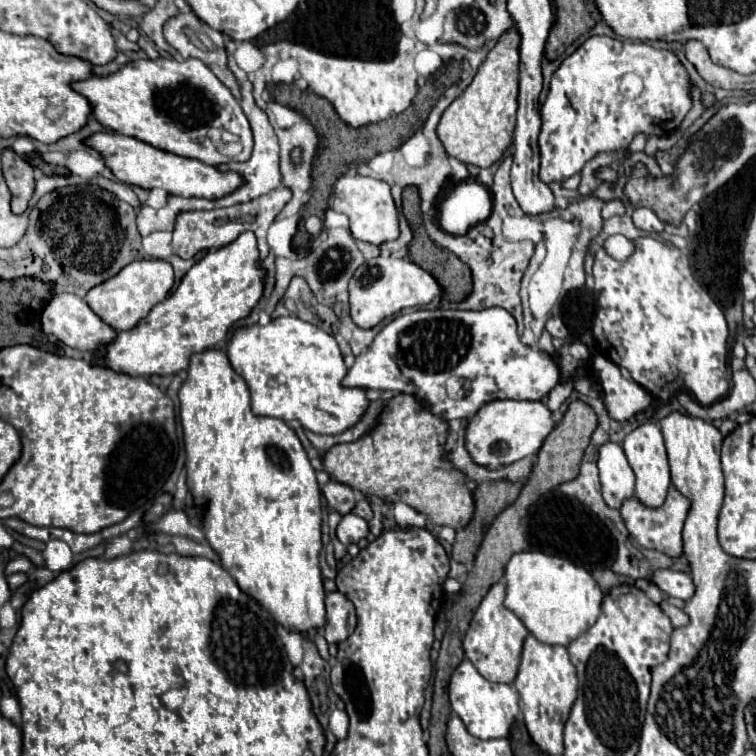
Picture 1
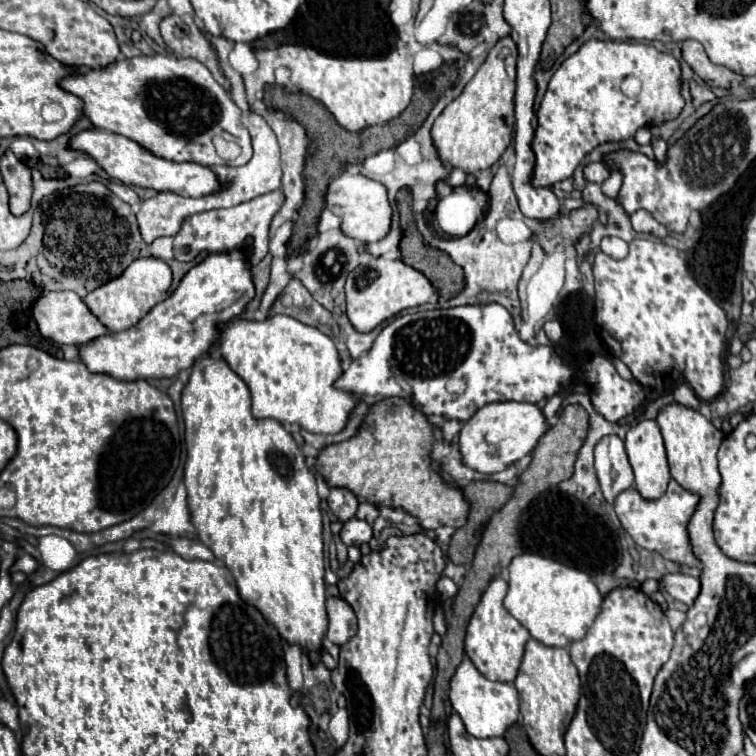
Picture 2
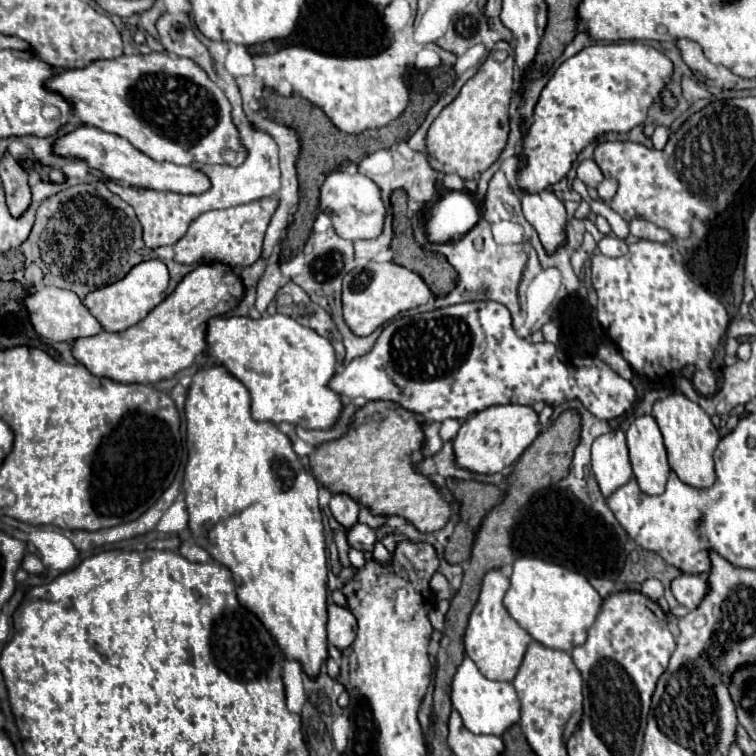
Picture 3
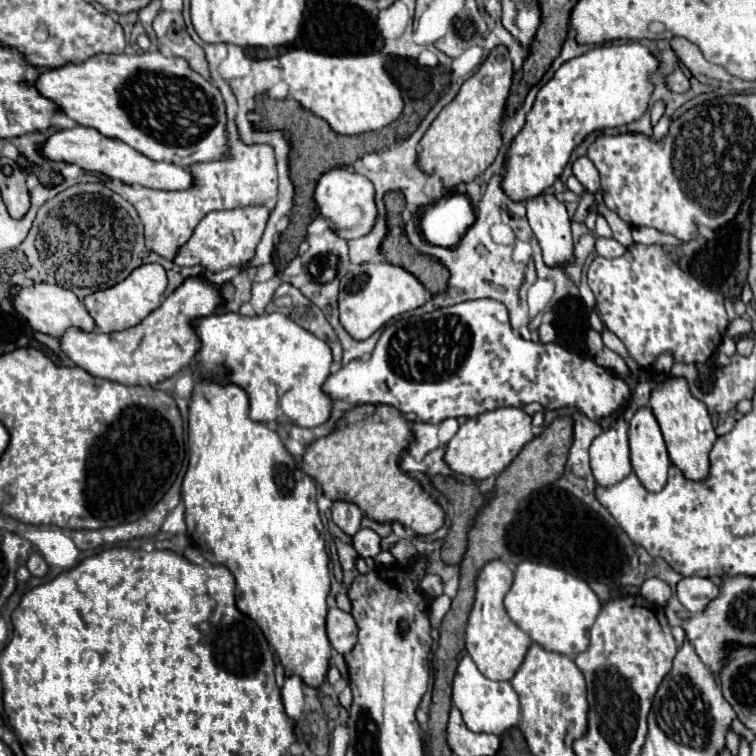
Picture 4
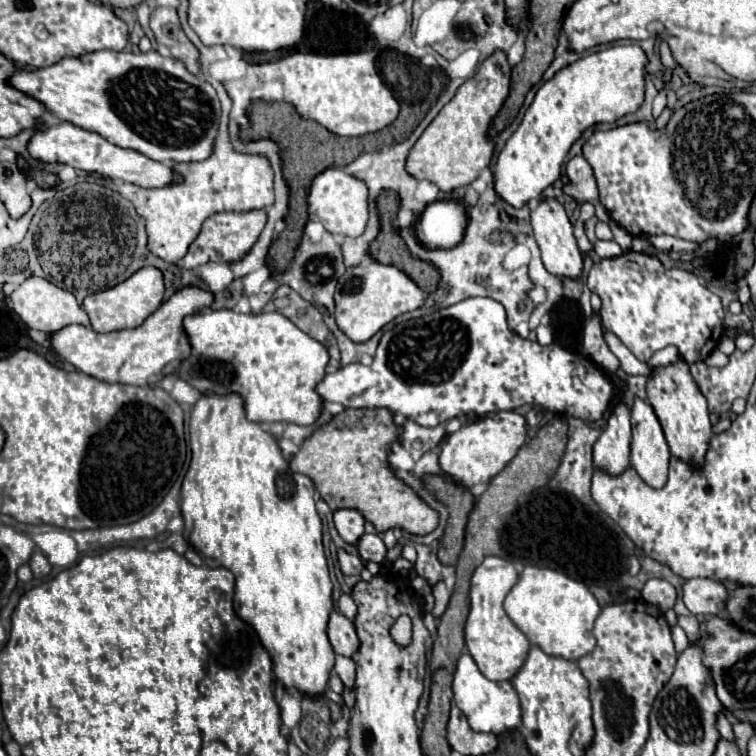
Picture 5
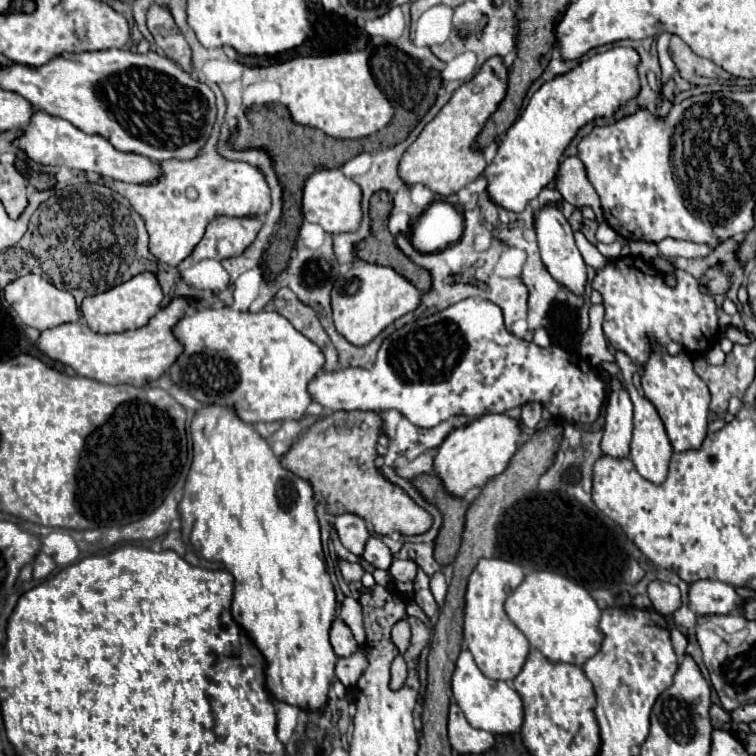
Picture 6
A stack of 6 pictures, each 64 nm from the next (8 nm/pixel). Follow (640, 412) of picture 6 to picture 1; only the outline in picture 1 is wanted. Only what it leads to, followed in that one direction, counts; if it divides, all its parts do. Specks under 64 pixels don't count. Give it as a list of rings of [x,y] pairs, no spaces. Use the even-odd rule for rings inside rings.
[[[642,424],[630,434],[626,434],[622,442],[624,454],[628,458],[630,468],[636,474],[636,498],[648,508],[660,508],[666,500],[666,492],[670,488],[670,468],[668,468],[668,454],[664,446],[664,438],[660,426],[656,424]]]

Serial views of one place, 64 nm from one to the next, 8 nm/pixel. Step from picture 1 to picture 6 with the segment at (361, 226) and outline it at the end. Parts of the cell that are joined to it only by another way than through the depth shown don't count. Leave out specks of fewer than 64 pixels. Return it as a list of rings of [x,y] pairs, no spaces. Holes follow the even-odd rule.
[[[318,170],[304,184],[302,196],[304,220],[320,224],[328,234],[356,232],[362,222],[362,188],[342,174],[342,170]]]

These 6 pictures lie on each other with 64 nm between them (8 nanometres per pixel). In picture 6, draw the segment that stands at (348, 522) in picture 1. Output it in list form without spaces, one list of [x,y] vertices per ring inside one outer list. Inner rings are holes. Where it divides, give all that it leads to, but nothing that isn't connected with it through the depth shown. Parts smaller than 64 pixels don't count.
[[[378,536],[368,538],[368,544],[364,548],[362,558],[366,562],[370,562],[374,568],[382,568],[382,570],[388,570],[392,564],[392,552],[388,550],[388,546]]]

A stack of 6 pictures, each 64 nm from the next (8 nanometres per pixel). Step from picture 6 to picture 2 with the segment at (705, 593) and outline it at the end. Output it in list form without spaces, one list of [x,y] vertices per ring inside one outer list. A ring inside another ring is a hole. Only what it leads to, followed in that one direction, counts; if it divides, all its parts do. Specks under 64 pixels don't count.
[[[678,572],[678,574],[664,574],[660,582],[662,582],[664,590],[672,598],[676,598],[676,600],[688,604],[688,606],[694,602],[694,598],[700,592],[700,580],[694,578],[694,576],[682,574],[682,572]]]

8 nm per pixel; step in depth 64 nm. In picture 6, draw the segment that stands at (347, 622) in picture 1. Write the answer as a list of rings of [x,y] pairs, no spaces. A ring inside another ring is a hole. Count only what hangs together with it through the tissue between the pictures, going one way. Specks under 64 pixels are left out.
[[[336,618],[330,628],[330,644],[336,656],[352,656],[358,650],[358,642],[354,640],[352,630],[346,626],[342,618]]]

